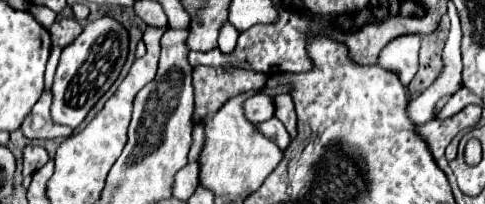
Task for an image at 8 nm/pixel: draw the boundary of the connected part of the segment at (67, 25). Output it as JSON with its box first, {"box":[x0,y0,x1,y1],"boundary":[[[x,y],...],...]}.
{"box":[49,19,83,47],"boundary":[[[61,19],[49,27],[51,41],[57,47],[67,47],[77,39],[77,35],[81,35],[81,31],[83,31],[83,25],[79,25],[75,19]]]}

